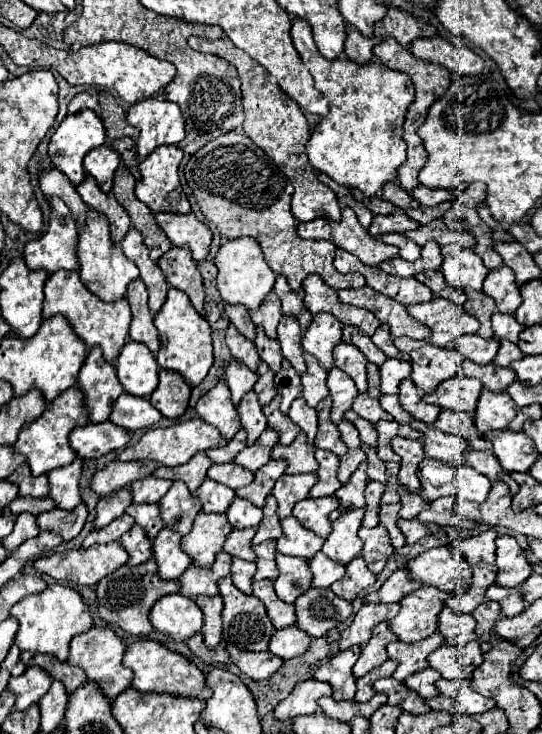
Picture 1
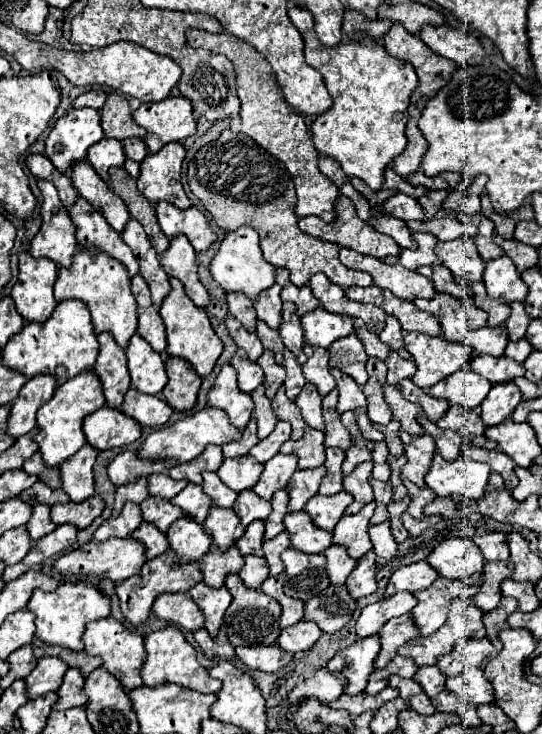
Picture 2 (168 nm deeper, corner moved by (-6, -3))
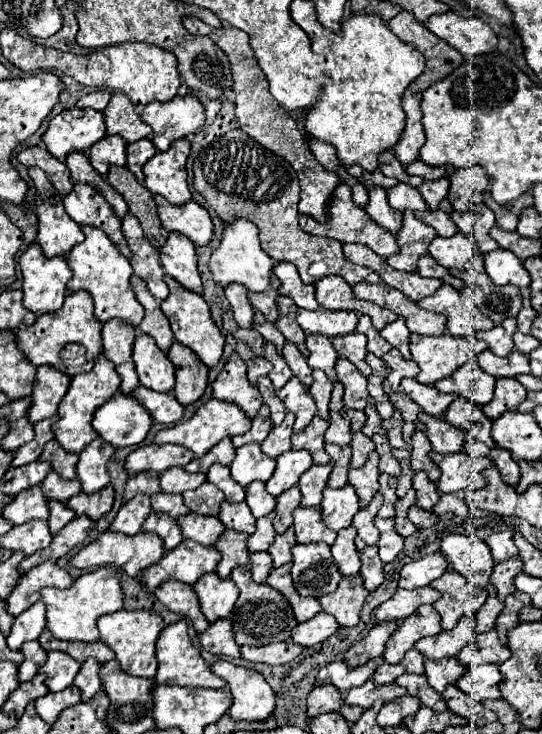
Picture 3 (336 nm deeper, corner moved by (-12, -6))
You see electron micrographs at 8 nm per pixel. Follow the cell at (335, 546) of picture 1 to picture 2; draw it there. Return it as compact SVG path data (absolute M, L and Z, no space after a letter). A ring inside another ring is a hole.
M376 502L366 504L358 514L352 516L342 516L340 524L334 530L334 544L346 548L348 556L358 560L362 558L368 550L372 550L372 542L368 538L368 526L370 526L370 518L374 514Z

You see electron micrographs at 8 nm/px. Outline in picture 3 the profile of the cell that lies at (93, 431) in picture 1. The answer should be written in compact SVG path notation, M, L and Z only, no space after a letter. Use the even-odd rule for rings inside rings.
M118 391L94 413L92 425L110 445L128 447L144 441L150 431L152 417L132 395Z

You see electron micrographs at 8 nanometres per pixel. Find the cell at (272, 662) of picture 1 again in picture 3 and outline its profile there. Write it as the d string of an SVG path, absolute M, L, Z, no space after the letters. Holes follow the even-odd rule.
M270 643L262 647L242 647L242 657L252 663L266 663L266 665L284 665L296 659L302 653L302 647L296 643Z

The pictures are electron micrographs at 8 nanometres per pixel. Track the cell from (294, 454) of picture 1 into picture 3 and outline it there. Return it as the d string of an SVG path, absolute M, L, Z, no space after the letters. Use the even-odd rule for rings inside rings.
M316 415L304 431L292 435L292 447L310 451L316 465L326 465L330 461L328 453L324 451L324 431L326 429L328 429L328 421Z

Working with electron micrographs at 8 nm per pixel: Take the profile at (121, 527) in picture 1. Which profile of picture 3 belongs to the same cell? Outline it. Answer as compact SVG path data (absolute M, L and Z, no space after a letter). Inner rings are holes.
M138 493L134 499L130 499L126 505L120 507L118 515L114 517L110 531L118 531L124 535L136 535L142 527L142 523L146 521L146 517L150 515L152 507L150 507L150 497Z

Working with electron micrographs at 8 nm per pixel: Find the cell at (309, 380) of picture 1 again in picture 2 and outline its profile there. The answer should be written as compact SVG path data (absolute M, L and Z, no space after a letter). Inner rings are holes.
M306 346L306 354L308 354L308 362L302 366L304 378L318 388L320 396L326 396L328 392L332 392L336 388L336 382L330 374L330 366L328 366L328 350Z

